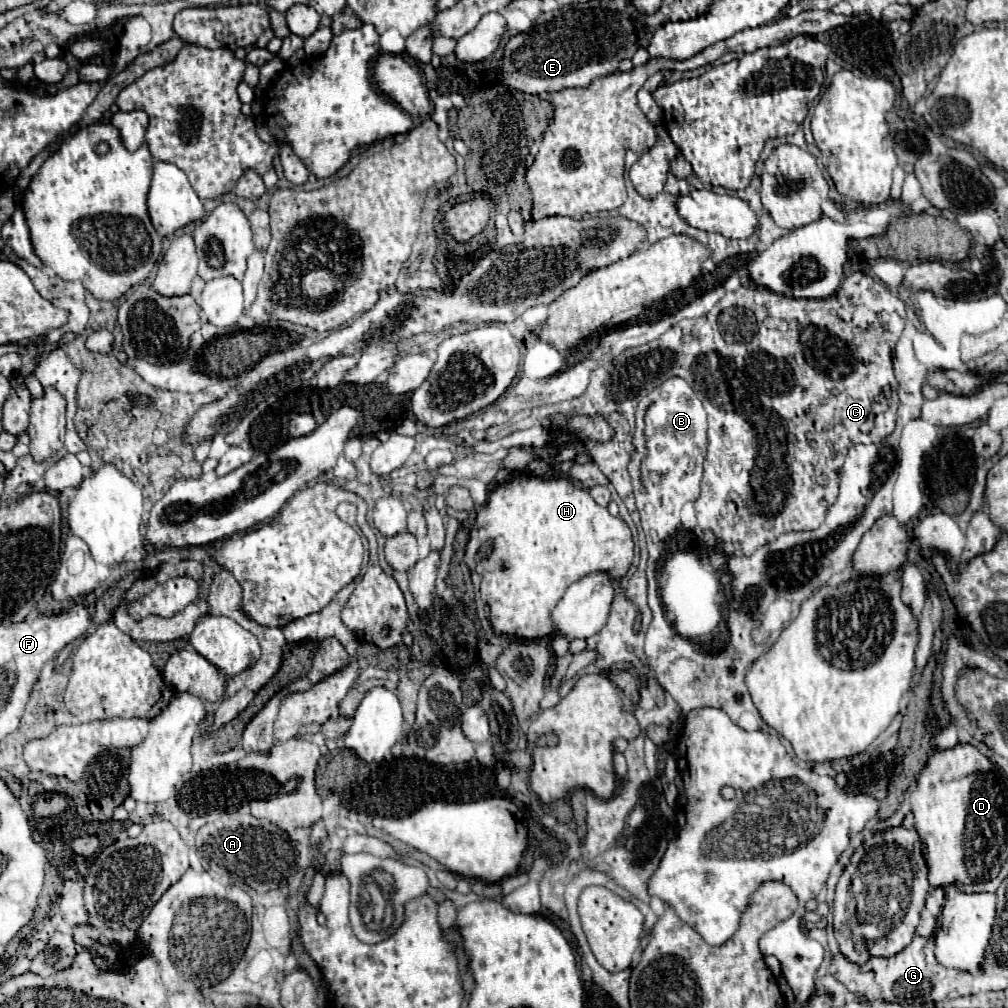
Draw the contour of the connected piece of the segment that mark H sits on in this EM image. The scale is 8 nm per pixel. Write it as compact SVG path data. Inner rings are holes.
M518 472L512 480L490 490L486 502L478 510L474 528L486 528L488 538L494 542L492 554L474 566L474 570L482 576L480 598L490 608L488 620L496 634L522 640L540 640L552 634L554 626L550 620L550 610L558 604L572 582L594 572L608 572L616 582L626 574L634 558L632 534L626 522L612 516L608 510L602 510L590 494L578 484L572 484L570 478L542 480L538 476Z

